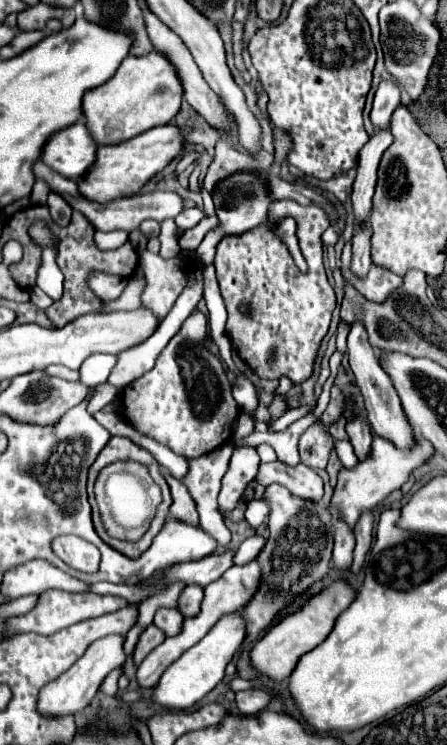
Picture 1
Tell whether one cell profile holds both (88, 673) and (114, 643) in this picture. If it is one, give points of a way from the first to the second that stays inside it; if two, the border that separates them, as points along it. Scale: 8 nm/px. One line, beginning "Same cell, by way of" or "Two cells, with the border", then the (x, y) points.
Same cell, by way of (91, 674)

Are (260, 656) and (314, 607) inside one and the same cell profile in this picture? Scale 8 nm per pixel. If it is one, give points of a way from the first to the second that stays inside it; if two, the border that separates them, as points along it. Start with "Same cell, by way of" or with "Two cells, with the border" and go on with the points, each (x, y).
Same cell, by way of (285, 633)

